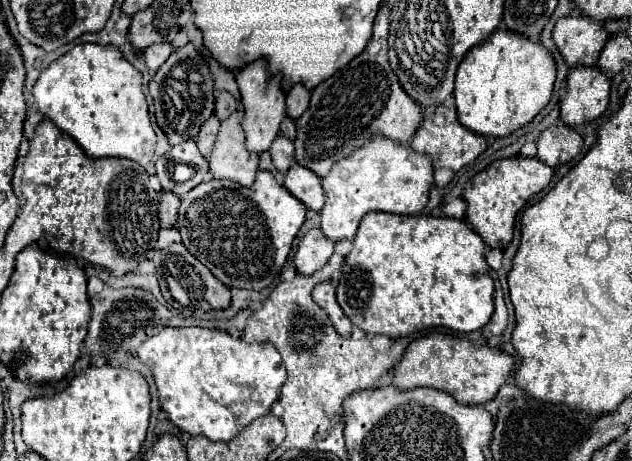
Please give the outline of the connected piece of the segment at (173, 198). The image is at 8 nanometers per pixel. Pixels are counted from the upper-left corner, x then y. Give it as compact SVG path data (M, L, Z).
M169 190L159 192L159 224L161 228L175 228L181 198Z

